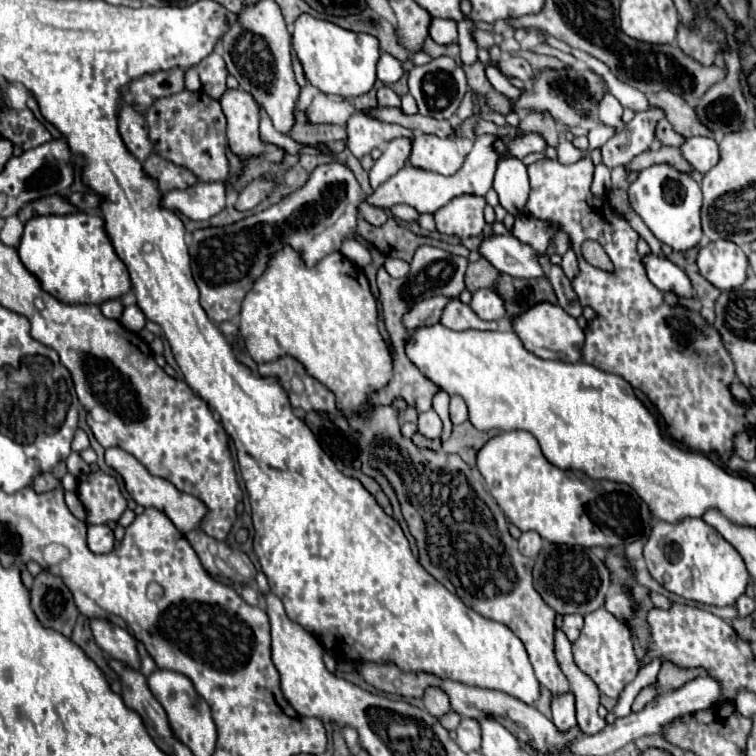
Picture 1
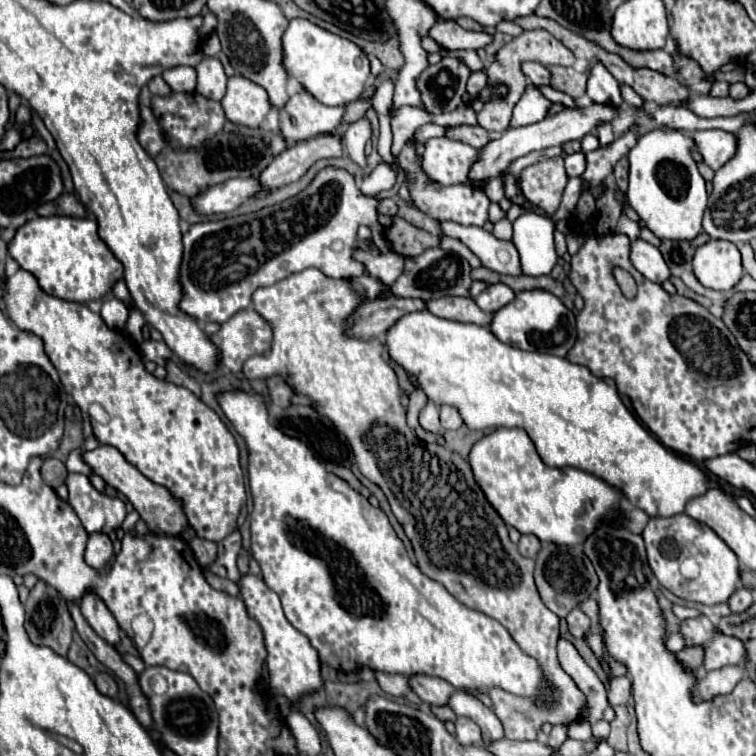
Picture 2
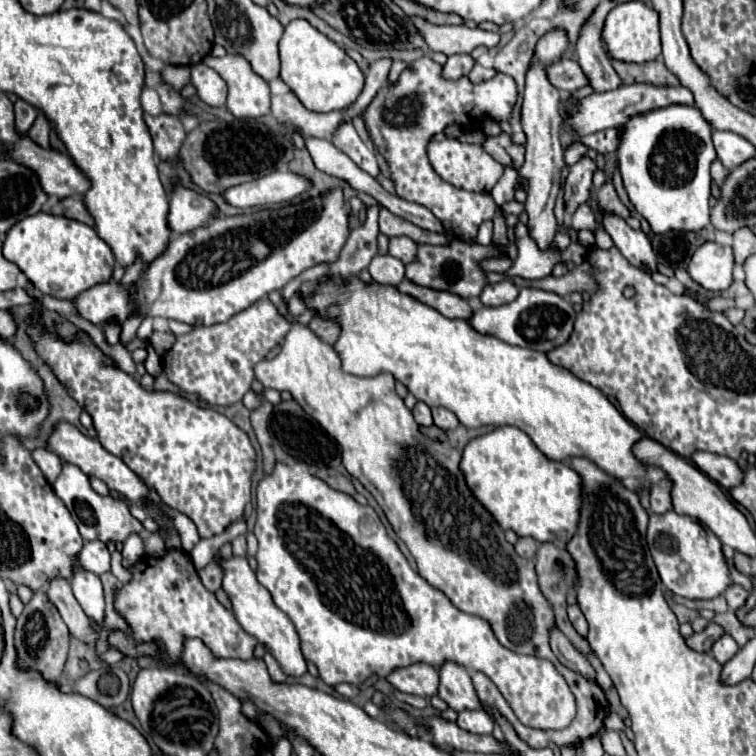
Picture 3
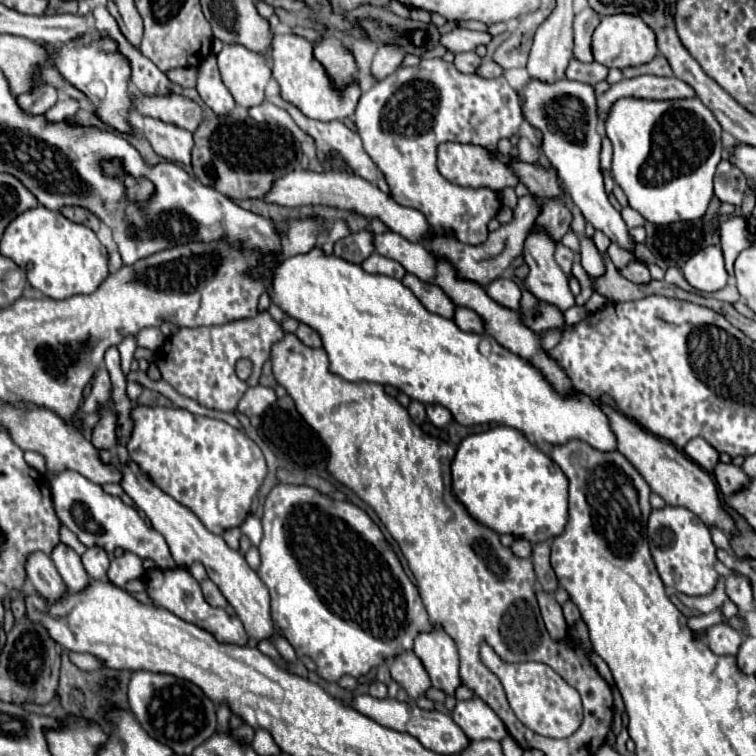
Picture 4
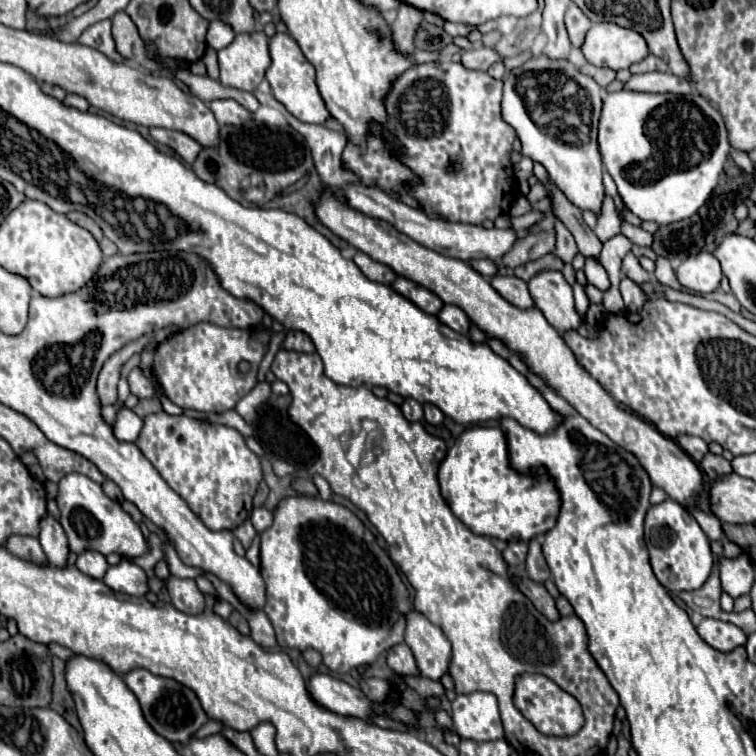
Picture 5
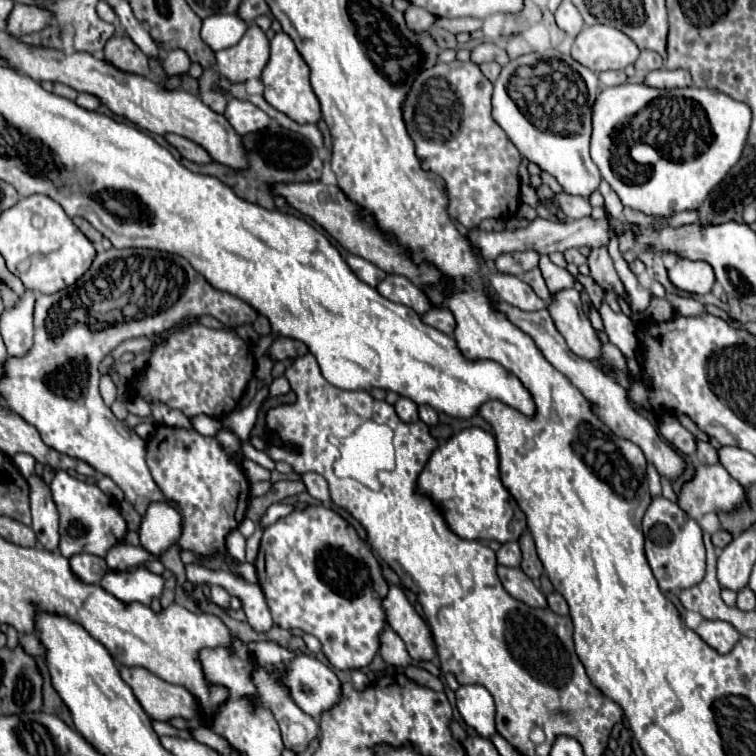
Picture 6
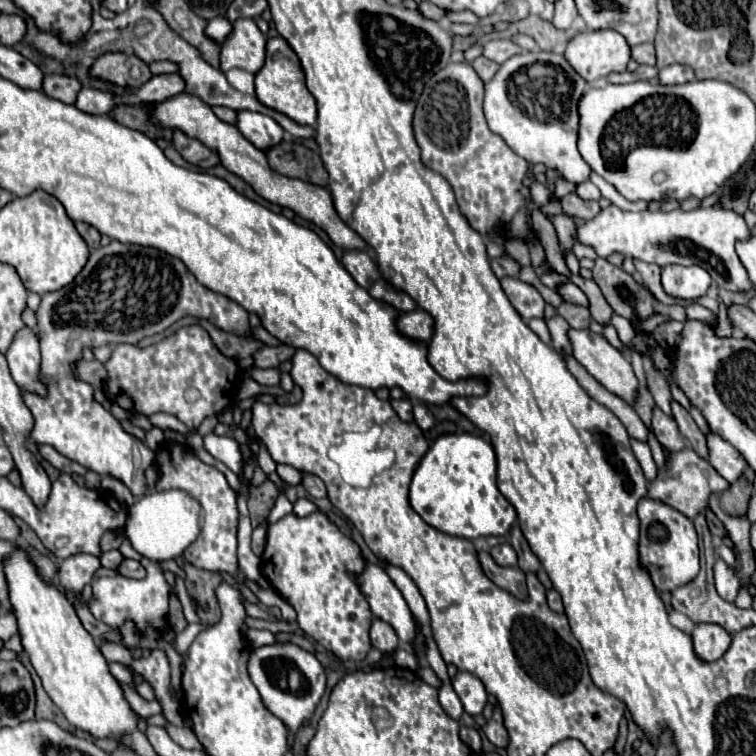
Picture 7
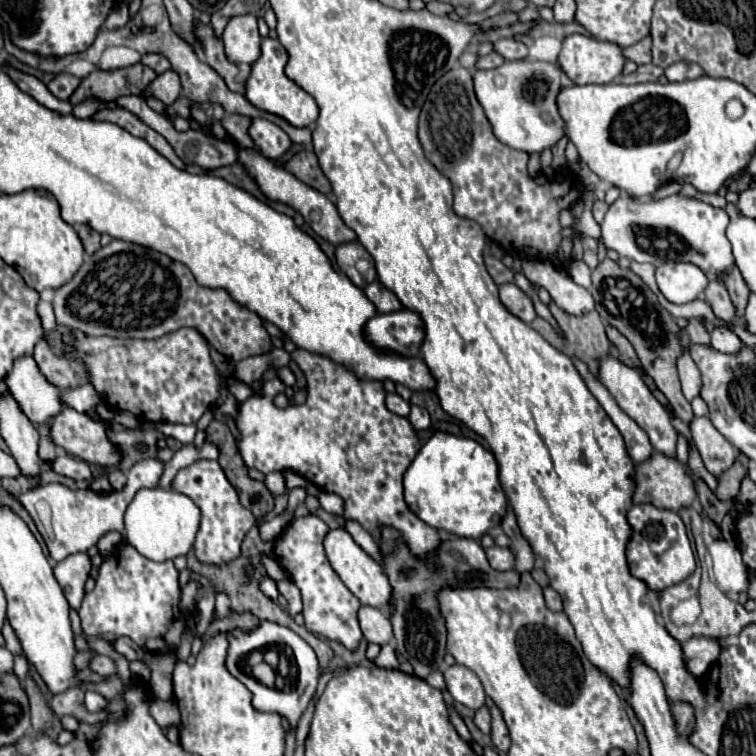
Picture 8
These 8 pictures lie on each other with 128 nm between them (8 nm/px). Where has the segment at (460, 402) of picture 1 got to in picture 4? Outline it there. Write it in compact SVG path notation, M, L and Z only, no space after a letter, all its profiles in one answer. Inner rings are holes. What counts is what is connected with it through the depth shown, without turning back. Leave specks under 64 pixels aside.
M428 404L426 406L426 412L428 412L428 418L434 426L438 428L444 428L452 422L452 414L444 408L444 406L438 406L438 404Z

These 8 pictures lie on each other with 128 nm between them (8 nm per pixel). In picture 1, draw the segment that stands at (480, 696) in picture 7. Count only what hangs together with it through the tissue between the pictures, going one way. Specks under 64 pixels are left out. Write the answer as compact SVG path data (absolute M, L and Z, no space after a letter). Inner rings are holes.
M462 718L460 726L458 726L458 746L464 750L464 752L474 752L474 750L480 750L480 724L474 722L472 718Z

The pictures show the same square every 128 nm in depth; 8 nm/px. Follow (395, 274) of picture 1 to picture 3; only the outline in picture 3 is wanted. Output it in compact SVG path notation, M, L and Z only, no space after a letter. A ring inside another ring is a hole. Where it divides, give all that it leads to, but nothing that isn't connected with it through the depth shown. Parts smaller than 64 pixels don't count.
M378 254L372 258L368 272L372 274L376 284L386 284L386 286L396 286L398 282L404 280L404 264L390 256L390 254Z

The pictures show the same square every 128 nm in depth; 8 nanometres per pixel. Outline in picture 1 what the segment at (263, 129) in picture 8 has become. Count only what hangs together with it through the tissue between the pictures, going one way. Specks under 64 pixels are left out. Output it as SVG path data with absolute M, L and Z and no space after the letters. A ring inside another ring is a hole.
M210 54L196 66L200 80L202 80L202 90L210 94L212 98L220 98L226 92L226 62L220 54Z

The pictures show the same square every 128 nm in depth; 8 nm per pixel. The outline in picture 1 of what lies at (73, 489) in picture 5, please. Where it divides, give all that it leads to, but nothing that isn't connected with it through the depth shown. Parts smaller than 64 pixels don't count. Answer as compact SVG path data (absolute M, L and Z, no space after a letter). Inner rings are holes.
M98 470L78 480L78 498L88 514L88 524L118 522L126 510L126 498L114 476Z

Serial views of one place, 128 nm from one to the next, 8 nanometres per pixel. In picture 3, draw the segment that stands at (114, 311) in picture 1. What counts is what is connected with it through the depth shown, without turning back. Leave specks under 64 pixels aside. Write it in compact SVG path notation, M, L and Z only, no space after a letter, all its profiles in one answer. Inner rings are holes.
M110 320L110 322L106 322L104 324L104 334L106 334L106 340L110 342L110 344L116 344L116 342L120 342L120 324L118 322L114 322L114 320Z

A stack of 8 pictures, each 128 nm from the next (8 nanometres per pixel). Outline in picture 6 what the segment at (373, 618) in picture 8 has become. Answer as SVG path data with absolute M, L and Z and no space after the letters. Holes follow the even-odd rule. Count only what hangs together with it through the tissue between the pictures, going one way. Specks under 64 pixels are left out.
M386 630L382 634L380 654L382 654L384 662L390 664L390 666L402 666L402 668L406 668L406 666L412 664L412 658L410 658L410 654L408 654L402 638L394 630Z

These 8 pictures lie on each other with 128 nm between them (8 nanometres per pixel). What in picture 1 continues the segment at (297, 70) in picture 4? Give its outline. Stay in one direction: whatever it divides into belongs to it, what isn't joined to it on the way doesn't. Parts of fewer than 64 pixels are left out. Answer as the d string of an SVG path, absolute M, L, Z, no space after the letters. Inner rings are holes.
M300 14L294 22L292 48L304 66L306 80L326 94L356 98L360 94L366 94L376 82L376 62L380 58L380 44L378 38L370 34L358 34L328 20L314 18L310 14Z

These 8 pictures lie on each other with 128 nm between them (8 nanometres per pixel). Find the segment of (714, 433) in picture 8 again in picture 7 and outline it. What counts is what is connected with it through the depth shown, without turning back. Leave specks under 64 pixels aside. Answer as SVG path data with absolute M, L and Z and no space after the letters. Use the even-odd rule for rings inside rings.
M708 434L708 448L710 448L710 464L730 482L734 484L744 468L748 466L744 456L726 440L718 438L716 434Z

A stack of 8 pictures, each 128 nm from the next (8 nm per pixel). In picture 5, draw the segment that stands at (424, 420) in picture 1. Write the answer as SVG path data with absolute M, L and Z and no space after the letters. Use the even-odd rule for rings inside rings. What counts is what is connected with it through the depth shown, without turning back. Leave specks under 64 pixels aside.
M406 398L400 408L402 408L406 420L410 420L410 422L420 422L422 416L424 416L424 414L422 414L422 404L416 402L414 398Z

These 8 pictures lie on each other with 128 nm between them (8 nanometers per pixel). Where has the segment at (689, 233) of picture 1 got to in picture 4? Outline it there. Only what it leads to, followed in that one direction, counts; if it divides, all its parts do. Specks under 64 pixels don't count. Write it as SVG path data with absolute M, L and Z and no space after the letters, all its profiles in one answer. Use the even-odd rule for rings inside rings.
M618 100L606 118L606 136L614 146L612 176L628 196L628 204L652 224L690 222L706 214L714 196L712 180L722 154L722 128L698 100ZM656 148L656 168L642 168Z

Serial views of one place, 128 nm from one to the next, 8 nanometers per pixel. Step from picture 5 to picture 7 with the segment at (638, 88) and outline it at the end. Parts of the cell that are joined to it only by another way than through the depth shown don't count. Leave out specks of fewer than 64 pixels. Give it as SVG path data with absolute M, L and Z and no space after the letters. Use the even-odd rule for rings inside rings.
M670 64L662 70L658 70L660 84L686 84L694 80L694 72L688 66L682 64Z

